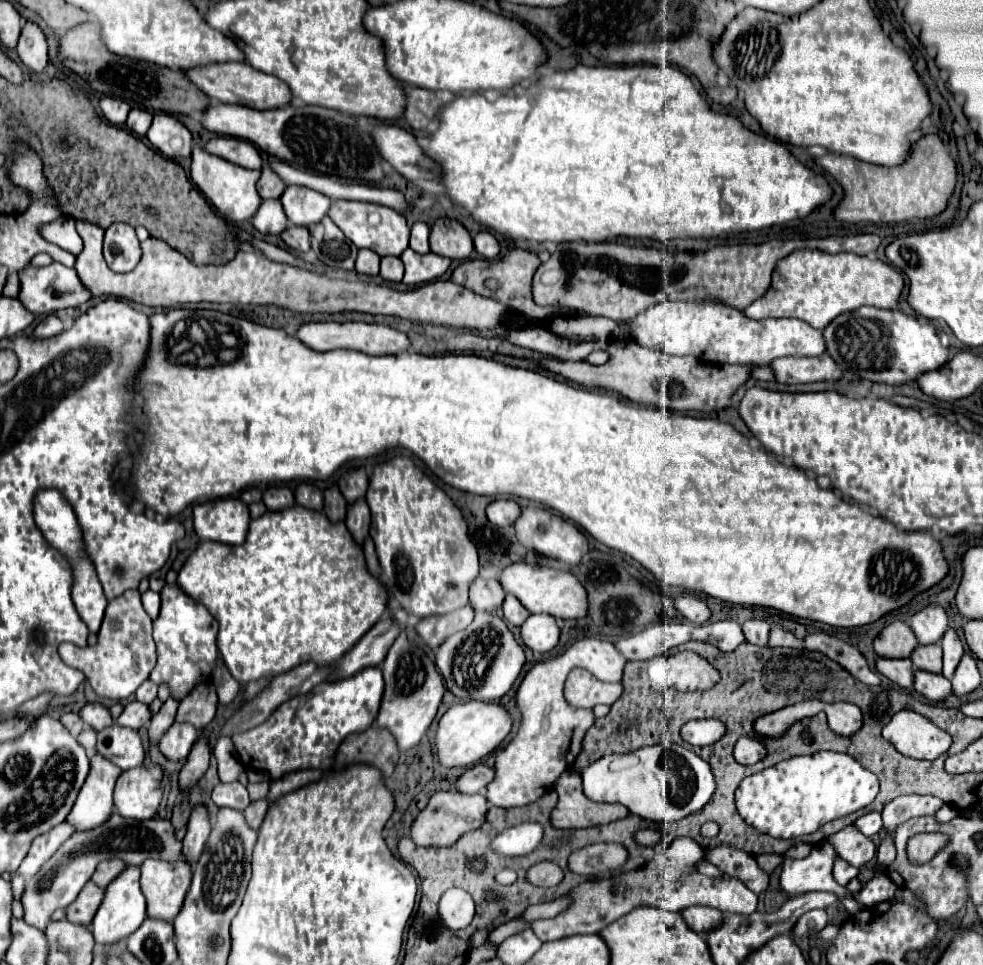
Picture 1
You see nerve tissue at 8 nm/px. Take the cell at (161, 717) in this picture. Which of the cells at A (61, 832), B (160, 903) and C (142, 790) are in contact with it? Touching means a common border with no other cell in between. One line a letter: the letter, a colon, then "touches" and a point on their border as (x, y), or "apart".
A: apart
B: apart
C: apart

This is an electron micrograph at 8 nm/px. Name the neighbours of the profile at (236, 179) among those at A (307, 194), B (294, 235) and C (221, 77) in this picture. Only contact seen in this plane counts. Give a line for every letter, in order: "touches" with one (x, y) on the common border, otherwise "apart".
A: apart
B: apart
C: apart

